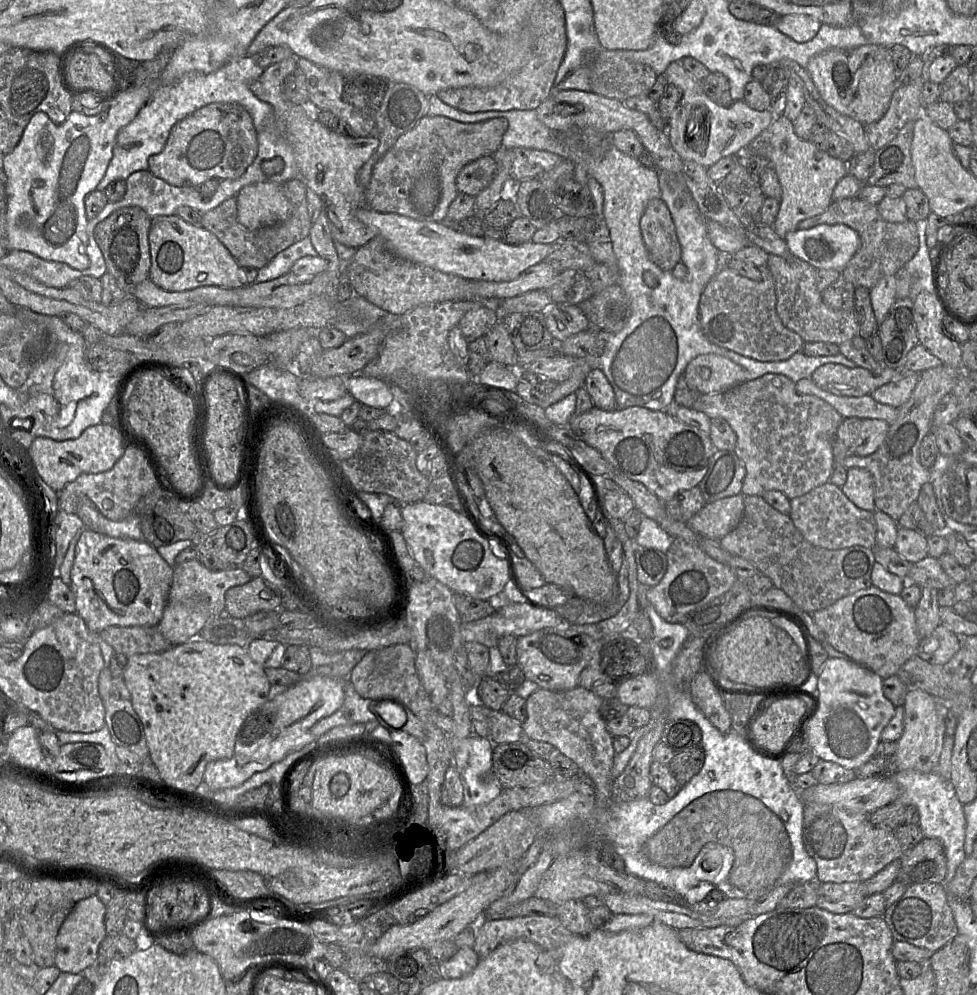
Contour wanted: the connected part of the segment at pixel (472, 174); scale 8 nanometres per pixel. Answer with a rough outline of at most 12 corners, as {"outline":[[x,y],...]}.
{"outline":[[495,156],[465,165],[456,177],[459,193],[477,196],[493,180]]}

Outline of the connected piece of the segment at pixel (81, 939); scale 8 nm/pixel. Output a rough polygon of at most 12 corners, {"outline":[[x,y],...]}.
{"outline":[[80,900],[56,937],[55,966],[79,974],[107,936],[106,905]]}

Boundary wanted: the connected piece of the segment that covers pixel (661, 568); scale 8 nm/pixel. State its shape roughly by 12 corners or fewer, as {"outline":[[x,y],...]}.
{"outline":[[636,547],[637,579],[657,585],[667,568],[666,553]]}

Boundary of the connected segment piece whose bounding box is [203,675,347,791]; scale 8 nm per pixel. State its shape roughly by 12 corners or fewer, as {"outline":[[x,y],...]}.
{"outline":[[321,675],[252,712],[230,759],[211,761],[210,790],[240,786],[317,741],[346,680]]}

